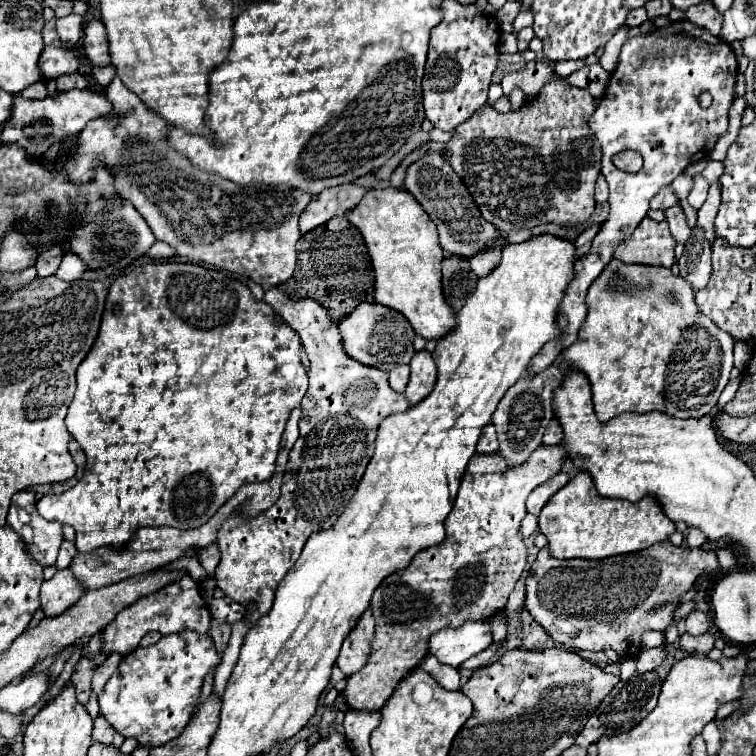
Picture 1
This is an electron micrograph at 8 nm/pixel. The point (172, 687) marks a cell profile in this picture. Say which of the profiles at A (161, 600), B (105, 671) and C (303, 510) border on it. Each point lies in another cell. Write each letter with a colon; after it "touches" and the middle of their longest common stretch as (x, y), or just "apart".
A: touches (186, 629)
B: touches (110, 676)
C: touches (220, 664)

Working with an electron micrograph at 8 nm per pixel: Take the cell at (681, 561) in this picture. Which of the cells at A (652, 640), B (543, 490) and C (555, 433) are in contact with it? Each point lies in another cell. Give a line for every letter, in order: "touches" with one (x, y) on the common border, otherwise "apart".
A: touches (648, 630)
B: apart
C: apart

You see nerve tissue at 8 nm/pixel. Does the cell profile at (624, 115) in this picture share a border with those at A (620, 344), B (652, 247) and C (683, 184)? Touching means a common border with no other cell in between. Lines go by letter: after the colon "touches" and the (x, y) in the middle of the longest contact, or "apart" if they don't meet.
A: touches (586, 308)
B: touches (628, 236)
C: touches (675, 178)

